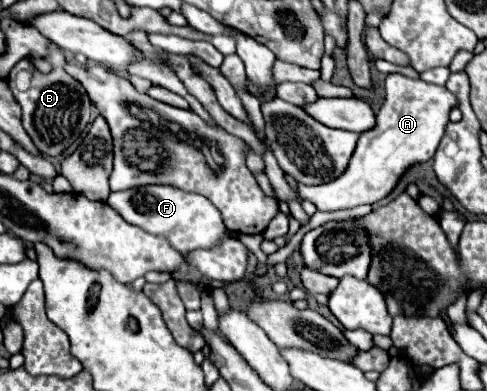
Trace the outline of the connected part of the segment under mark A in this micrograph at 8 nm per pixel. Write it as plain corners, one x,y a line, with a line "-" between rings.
388,74
386,102
376,116
376,128
360,134
352,160
344,170
344,176
338,176
336,180
318,186
298,184
298,196
302,200
310,200
320,212
344,210
382,200
396,186
398,178
408,166
426,162
434,156
448,124
448,114
456,104
458,102
454,94
450,94
446,86
412,80
402,74

